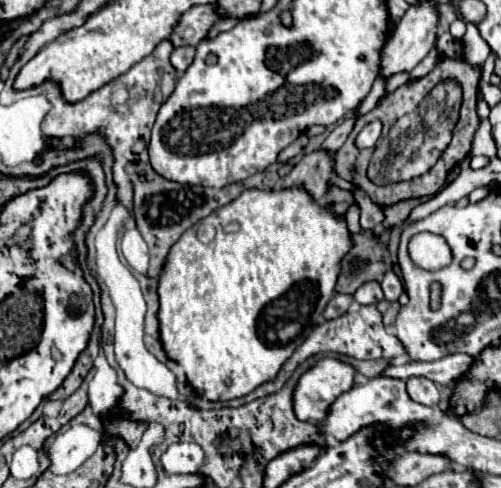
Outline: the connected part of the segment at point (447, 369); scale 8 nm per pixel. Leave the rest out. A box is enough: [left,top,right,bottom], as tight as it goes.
[381,353,475,385]

